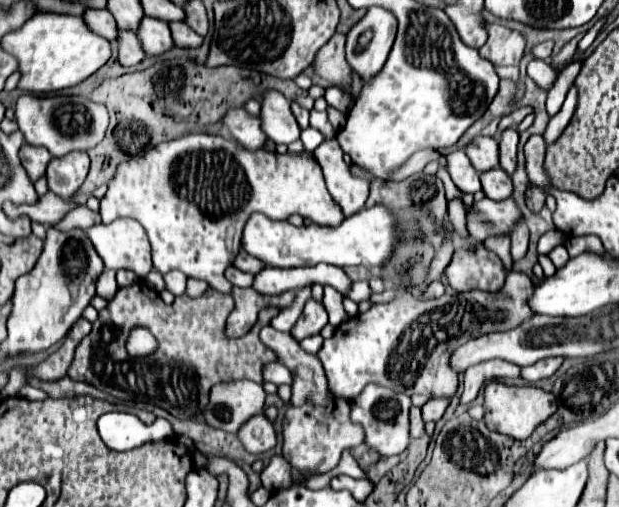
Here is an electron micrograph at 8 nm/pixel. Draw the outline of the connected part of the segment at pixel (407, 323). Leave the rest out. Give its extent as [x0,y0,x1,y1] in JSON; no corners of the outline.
[317,270,537,400]

